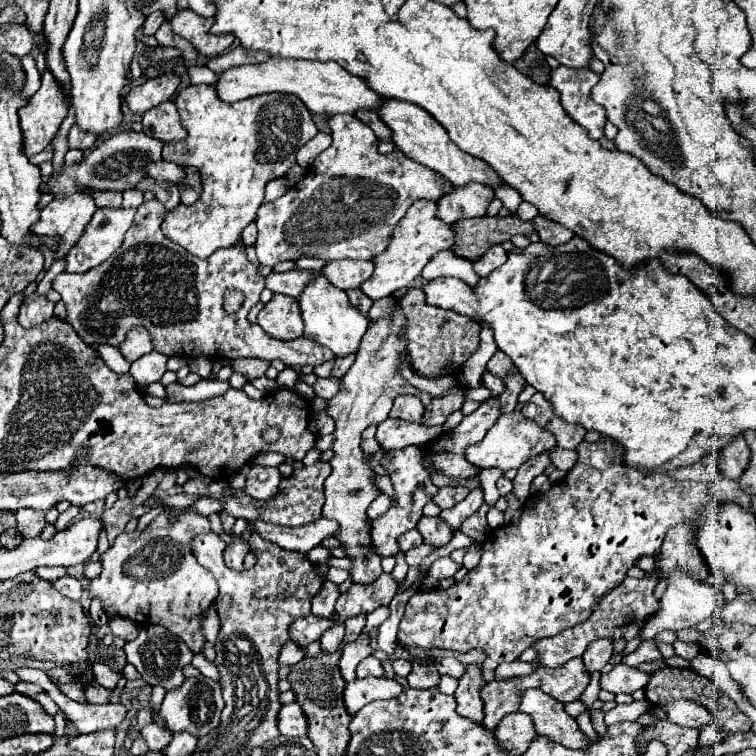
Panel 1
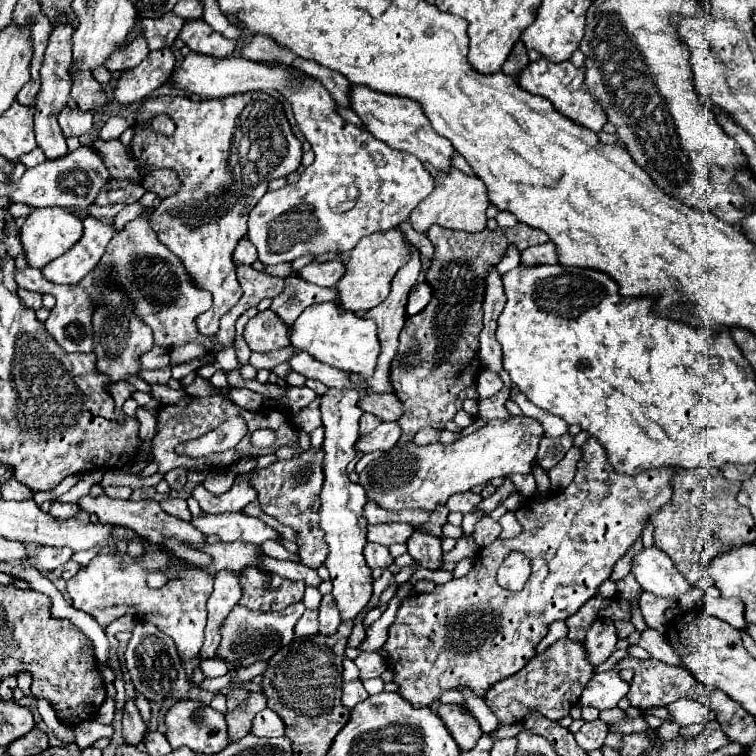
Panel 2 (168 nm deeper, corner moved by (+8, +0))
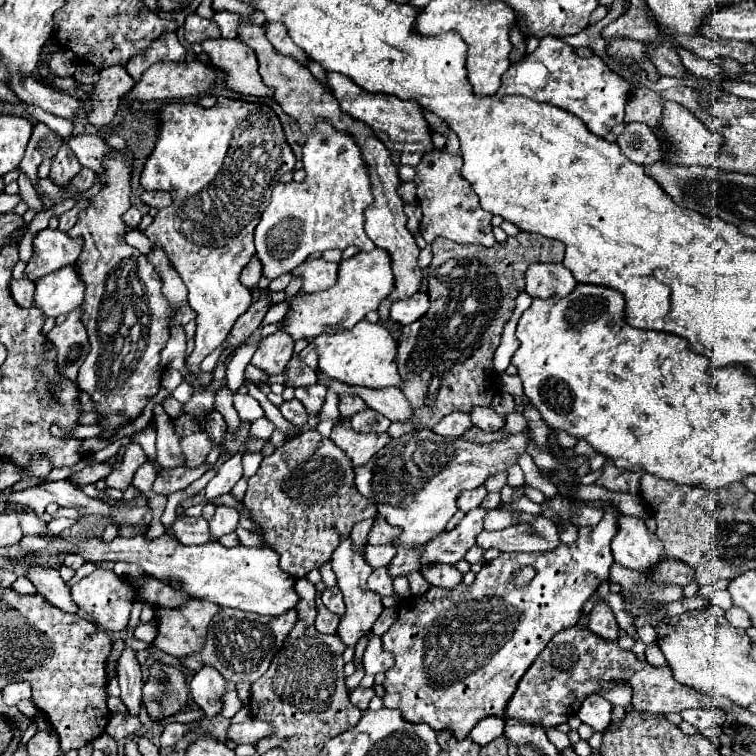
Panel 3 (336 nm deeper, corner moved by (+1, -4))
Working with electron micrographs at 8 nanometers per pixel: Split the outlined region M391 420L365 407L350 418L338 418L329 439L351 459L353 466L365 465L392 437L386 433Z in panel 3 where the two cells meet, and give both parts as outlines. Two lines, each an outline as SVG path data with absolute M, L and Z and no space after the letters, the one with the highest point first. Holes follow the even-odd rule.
M365 407L365 410L358 411L357 414L350 417L351 425L356 431L363 433L382 433L386 432L391 425L391 420L381 416L378 411Z
M338 418L328 438L347 454L354 467L365 465L392 439L386 432L356 431L351 425L350 418Z

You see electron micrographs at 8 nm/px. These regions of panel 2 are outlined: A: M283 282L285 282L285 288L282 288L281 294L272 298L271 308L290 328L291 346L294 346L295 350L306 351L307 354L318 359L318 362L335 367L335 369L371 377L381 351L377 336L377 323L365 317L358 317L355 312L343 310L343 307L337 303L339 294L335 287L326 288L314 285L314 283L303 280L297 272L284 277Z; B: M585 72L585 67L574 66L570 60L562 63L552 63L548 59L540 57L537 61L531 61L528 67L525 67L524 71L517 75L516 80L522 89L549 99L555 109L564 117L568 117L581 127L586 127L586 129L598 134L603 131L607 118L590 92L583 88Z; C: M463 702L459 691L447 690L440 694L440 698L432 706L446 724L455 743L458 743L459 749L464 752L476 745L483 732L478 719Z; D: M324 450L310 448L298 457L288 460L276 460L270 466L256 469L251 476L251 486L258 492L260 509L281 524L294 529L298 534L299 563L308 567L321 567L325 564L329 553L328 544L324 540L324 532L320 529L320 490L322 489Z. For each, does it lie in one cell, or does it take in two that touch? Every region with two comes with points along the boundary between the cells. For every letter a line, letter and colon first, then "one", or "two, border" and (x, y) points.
A: two, border (336, 302), (328, 300), (311, 303), (293, 321), (290, 329)
B: one
C: two, border (462, 704), (441, 703), (435, 707)
D: one

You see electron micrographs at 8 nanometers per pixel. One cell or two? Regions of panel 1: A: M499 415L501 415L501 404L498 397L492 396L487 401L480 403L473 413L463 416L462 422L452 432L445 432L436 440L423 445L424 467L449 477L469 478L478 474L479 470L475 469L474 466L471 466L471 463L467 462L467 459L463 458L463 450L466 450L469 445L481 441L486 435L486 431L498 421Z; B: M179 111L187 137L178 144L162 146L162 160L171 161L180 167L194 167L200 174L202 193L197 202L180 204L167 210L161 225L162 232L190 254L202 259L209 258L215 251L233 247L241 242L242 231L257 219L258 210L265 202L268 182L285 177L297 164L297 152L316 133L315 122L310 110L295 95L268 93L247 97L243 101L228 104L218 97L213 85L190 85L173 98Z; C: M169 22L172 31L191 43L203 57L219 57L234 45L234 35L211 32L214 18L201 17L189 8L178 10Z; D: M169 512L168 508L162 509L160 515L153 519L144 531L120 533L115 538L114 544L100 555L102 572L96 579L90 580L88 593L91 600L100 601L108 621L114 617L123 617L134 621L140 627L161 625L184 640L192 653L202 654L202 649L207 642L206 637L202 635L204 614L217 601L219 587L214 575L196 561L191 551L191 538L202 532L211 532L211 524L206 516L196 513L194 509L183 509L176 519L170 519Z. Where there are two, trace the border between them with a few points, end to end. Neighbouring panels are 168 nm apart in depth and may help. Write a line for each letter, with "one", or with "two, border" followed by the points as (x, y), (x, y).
A: one
B: one
C: one
D: one

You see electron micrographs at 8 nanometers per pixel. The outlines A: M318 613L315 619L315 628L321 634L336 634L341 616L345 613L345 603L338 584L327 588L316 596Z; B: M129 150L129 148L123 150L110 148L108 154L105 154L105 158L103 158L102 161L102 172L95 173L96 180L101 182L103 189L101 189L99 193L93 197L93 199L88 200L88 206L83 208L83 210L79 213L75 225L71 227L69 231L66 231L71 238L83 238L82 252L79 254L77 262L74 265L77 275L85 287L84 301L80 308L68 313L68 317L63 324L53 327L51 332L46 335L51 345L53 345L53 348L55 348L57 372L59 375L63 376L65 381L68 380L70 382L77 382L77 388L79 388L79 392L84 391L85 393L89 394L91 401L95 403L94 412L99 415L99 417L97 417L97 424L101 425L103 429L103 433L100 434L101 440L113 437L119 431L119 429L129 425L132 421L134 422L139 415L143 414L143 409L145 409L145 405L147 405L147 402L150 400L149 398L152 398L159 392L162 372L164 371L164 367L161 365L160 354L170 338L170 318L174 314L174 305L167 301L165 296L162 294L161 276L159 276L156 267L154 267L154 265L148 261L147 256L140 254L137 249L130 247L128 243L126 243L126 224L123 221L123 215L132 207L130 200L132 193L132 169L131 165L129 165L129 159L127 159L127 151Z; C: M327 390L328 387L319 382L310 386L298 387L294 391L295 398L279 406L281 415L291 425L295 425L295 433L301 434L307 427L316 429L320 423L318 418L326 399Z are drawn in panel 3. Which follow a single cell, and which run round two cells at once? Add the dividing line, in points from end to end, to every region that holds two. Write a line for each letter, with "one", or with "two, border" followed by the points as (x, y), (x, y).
A: two, border (320, 596), (319, 599), (322, 604), (339, 618)
B: two, border (81, 308), (79, 319), (86, 331), (89, 349), (78, 368), (76, 381)
C: two, border (293, 398), (296, 398), (302, 404), (307, 416), (307, 426)

